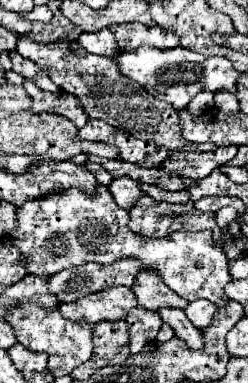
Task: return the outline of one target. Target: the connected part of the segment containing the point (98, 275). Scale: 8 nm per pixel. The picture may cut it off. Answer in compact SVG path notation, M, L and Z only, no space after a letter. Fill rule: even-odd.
M122 258L110 266L82 264L78 268L62 270L48 280L48 290L58 298L60 304L76 302L88 294L100 292L110 286L132 286L134 276L140 272L138 260Z

